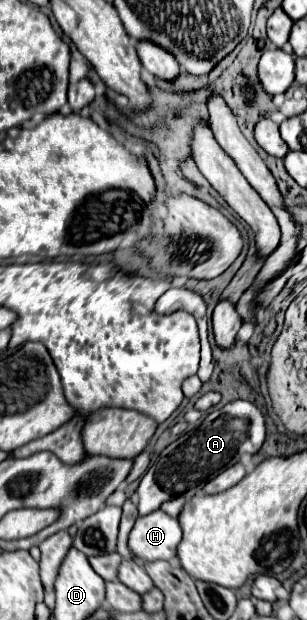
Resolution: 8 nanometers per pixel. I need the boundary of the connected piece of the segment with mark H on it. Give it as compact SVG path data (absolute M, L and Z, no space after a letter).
M156 510L148 516L140 516L130 532L130 540L128 540L128 548L130 552L140 558L140 560L176 560L176 548L182 540L182 528L180 522L172 516L168 516L162 510Z

